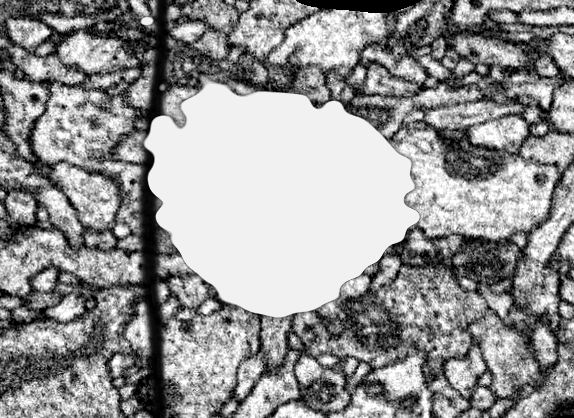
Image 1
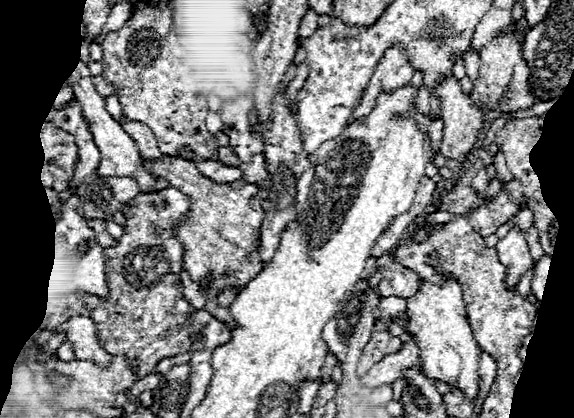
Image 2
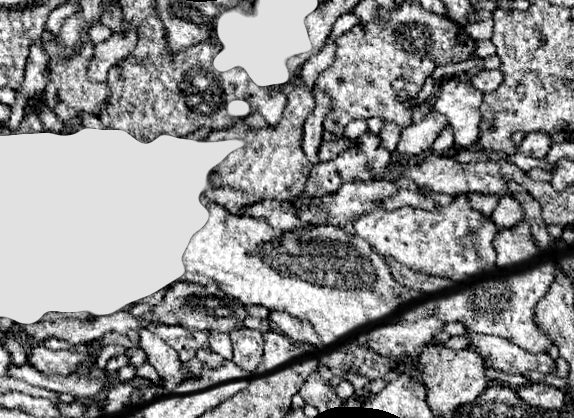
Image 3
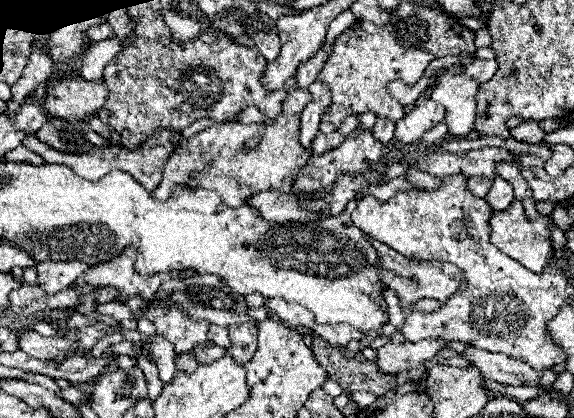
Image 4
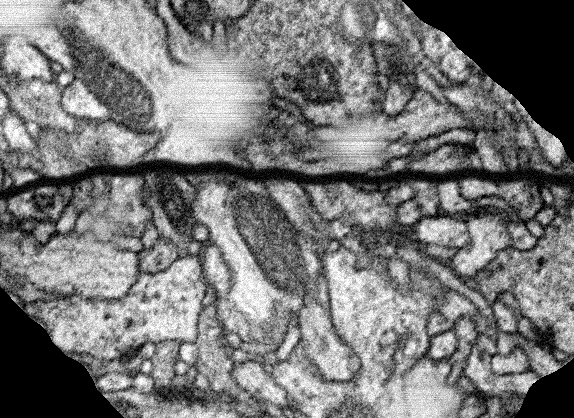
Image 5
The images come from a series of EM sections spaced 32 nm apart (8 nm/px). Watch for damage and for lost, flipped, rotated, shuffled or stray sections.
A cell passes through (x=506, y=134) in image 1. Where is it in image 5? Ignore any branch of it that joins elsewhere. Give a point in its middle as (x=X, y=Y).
(x=76, y=101)

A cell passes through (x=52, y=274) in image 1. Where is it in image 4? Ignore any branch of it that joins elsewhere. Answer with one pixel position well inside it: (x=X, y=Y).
(x=563, y=155)

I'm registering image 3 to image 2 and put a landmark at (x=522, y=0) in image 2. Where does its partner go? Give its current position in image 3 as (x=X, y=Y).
(x=540, y=378)

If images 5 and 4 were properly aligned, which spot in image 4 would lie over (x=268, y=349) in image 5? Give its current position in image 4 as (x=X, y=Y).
(x=384, y=326)

